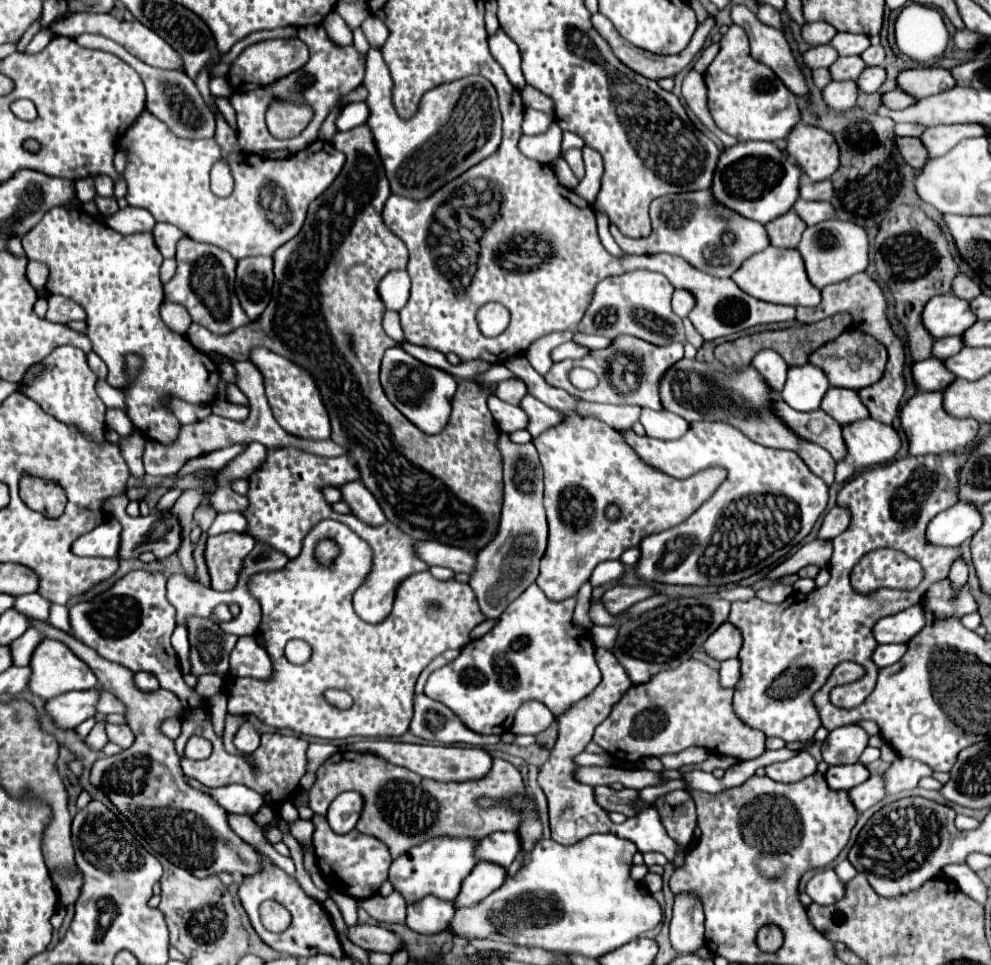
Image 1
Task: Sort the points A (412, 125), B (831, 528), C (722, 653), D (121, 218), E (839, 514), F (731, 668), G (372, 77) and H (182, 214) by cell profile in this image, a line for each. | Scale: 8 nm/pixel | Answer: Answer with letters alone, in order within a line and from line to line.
A G
B E
C
D
F
H

